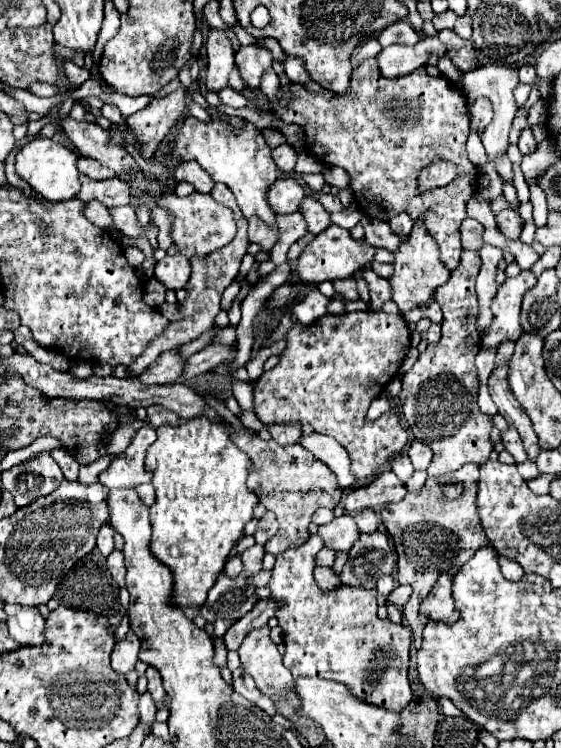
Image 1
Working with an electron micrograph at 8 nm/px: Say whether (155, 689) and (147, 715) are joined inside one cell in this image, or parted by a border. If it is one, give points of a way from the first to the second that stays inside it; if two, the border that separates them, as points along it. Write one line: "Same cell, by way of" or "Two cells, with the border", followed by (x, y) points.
Two cells, with the border (147, 692), (151, 695), (151, 698), (157, 703), (158, 707)

